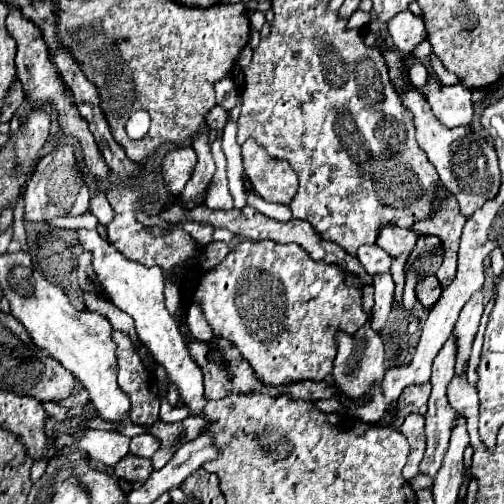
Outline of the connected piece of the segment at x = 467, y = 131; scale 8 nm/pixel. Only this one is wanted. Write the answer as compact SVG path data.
M410 85L408 93L400 97L404 107L408 107L414 113L416 121L416 139L420 141L420 147L428 153L430 163L436 167L440 179L444 185L448 185L448 191L456 195L460 201L460 209L466 217L472 217L476 209L480 209L488 199L496 197L500 189L500 169L498 169L498 157L496 149L492 145L492 137L484 127L444 127L432 113L428 101L424 101L422 93Z

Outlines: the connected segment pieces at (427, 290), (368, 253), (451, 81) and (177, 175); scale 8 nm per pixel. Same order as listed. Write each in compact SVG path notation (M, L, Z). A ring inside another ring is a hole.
M434 275L422 279L422 281L416 285L416 297L418 297L418 301L420 301L426 309L430 309L430 307L438 301L440 293L442 293L442 287L440 287L440 283L438 283L438 279L436 279Z
M362 245L358 249L358 261L362 263L362 267L370 273L370 275L376 275L376 273L386 273L390 271L390 263L392 263L392 257L380 249L378 245Z
M433 51L430 53L429 58L432 62L433 73L442 85L451 86L460 83L455 74L449 73L446 69L444 69L442 62L438 59L438 57L436 57L436 55L434 55Z
M190 145L170 149L162 157L162 179L170 195L180 197L184 185L192 175L194 165L196 165L196 153Z

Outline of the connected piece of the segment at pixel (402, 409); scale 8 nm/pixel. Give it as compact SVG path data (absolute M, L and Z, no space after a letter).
M430 383L406 387L398 399L398 417L394 417L392 420L391 428L398 430L404 421L404 417L410 413L426 415L426 403L428 403L430 391L432 391Z

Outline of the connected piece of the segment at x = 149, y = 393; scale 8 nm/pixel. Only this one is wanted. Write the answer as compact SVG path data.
M114 331L112 339L118 345L118 385L130 397L130 421L136 425L152 427L160 409L158 387L134 351L130 337L122 331Z

